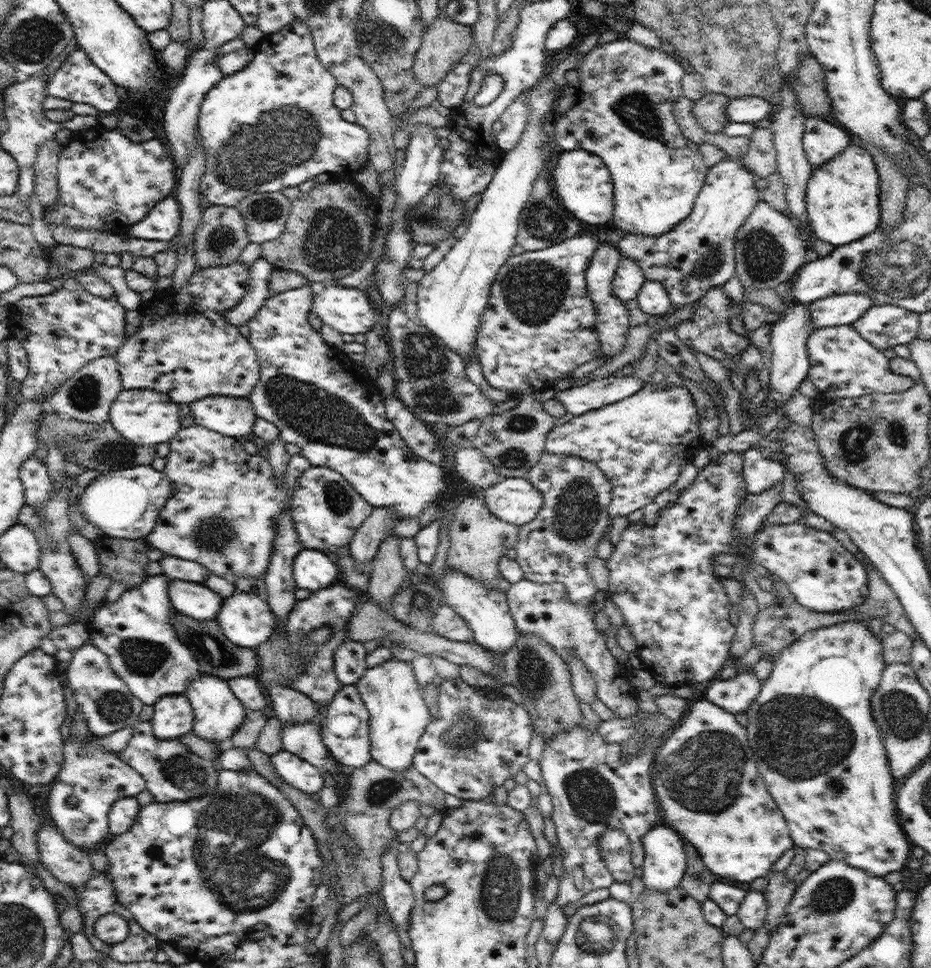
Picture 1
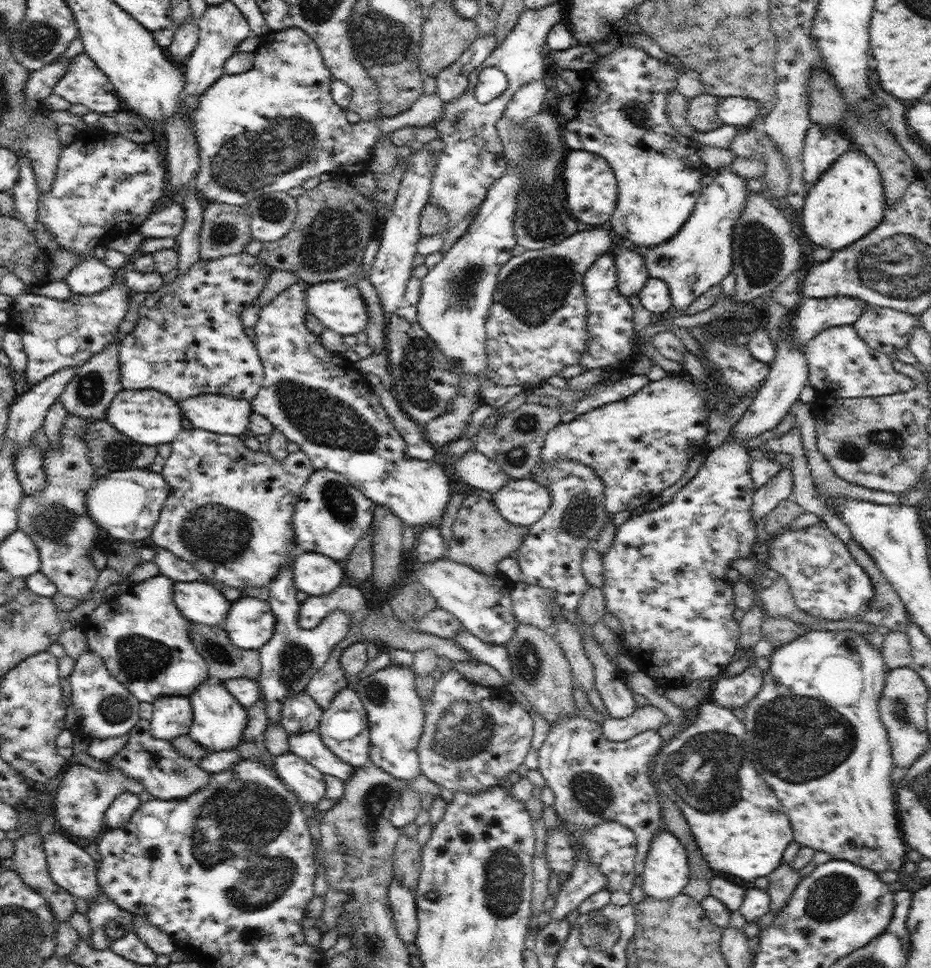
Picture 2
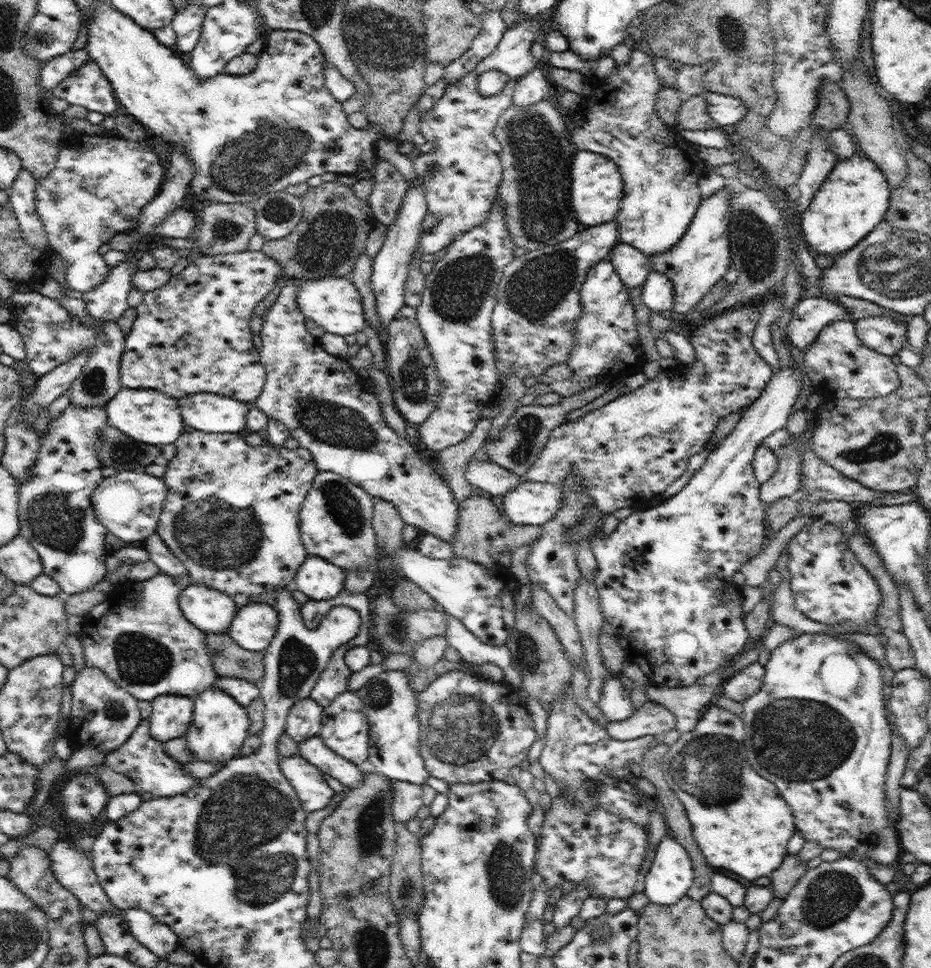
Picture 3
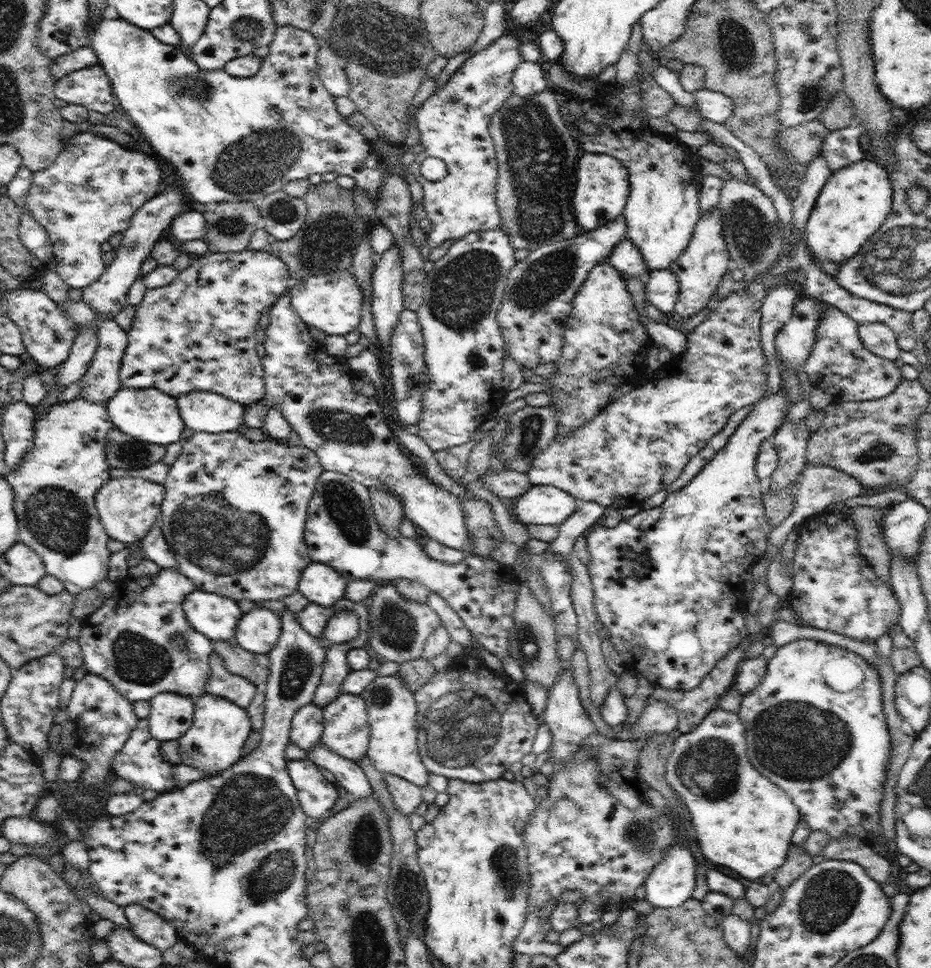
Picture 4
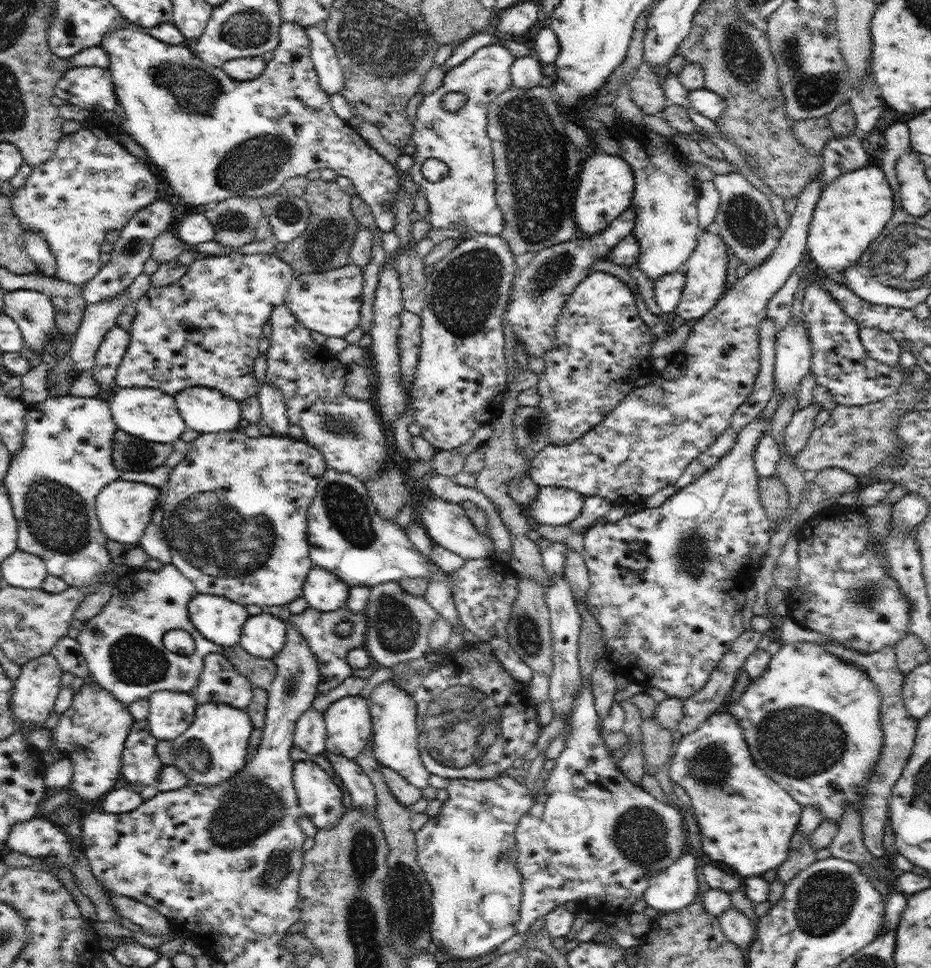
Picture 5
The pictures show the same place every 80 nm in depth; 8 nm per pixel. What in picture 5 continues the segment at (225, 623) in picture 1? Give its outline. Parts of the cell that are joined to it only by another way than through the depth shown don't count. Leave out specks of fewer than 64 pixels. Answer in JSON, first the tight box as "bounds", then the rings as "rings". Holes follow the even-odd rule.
{"bounds":[239,613,287,660],"rings":[[[270,613],[249,616],[244,623],[239,644],[252,656],[274,660],[286,644],[287,625],[286,620]]]}

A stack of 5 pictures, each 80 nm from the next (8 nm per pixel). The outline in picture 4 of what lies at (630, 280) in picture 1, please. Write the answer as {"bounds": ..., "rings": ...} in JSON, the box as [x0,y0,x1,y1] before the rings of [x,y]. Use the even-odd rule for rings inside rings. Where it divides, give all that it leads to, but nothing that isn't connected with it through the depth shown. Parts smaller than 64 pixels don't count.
{"bounds":[607,240,649,278],"rings":[[[621,240],[607,260],[622,275],[645,278],[649,270],[639,248],[630,240]]]}

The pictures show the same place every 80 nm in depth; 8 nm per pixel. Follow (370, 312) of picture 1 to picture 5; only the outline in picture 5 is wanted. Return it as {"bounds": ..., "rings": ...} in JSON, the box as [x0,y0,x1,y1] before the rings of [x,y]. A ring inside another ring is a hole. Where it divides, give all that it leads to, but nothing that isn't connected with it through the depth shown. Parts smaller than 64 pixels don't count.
{"bounds":[285,263,364,338],"rings":[[[352,263],[321,273],[302,273],[295,277],[285,294],[285,302],[296,321],[324,336],[344,338],[360,321],[364,270]]]}

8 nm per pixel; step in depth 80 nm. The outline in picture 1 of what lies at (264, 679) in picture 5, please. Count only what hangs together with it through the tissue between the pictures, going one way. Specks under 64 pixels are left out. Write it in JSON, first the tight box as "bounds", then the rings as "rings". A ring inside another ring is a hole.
{"bounds":[173,612,258,681],"rings":[[[175,612],[173,625],[178,636],[189,646],[194,658],[200,663],[202,673],[212,674],[228,681],[239,676],[250,676],[256,670],[256,666],[258,666],[256,649],[238,646],[230,642],[216,619],[198,620]]]}

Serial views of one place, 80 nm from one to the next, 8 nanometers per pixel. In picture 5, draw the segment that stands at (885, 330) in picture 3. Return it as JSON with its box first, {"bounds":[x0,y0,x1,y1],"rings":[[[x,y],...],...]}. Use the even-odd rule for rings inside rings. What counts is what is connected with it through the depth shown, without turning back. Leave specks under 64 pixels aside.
{"bounds":[859,328,902,367],"rings":[[[862,328],[859,336],[868,355],[878,362],[890,367],[898,367],[902,348],[892,335],[874,328]]]}

